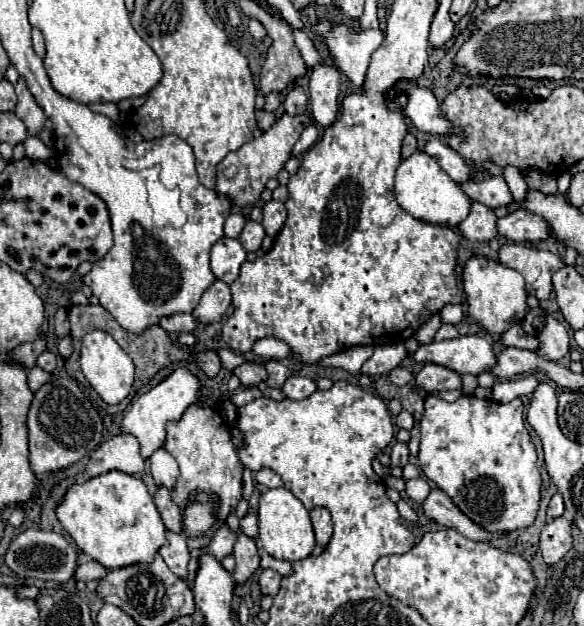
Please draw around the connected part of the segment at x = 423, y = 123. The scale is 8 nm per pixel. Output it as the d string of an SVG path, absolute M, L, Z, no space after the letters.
M402 82L398 84L398 90L404 90L408 94L408 104L404 114L412 120L412 124L418 130L432 132L438 136L444 136L450 130L456 130L446 118L442 118L440 104L432 94L432 90L420 88L416 82Z

